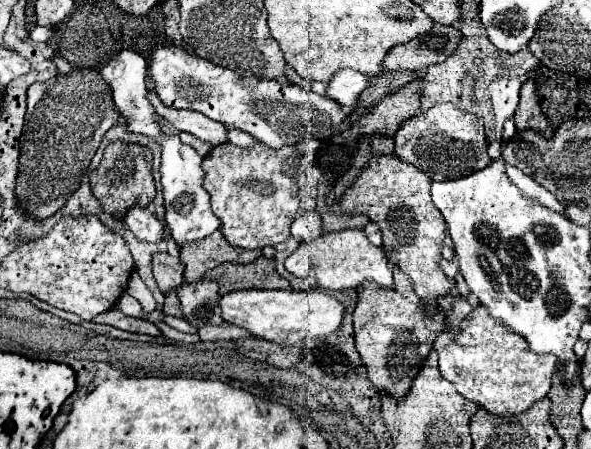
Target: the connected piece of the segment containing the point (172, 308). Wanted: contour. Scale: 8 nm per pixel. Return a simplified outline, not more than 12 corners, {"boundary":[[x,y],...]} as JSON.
{"boundary":[[175,290],[167,292],[163,312],[183,316]]}

